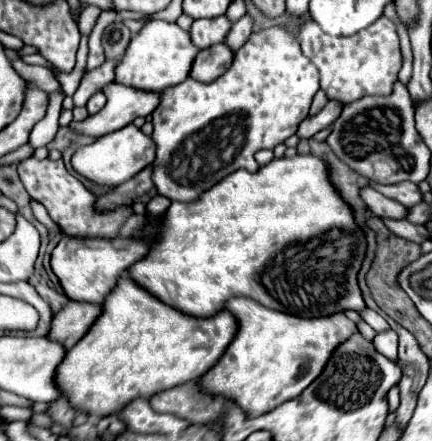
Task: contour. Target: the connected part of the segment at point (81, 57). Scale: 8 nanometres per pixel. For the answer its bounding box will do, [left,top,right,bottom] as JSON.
[55,36,87,96]

